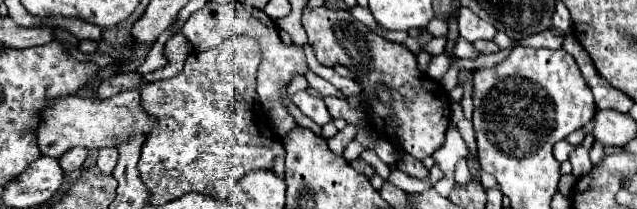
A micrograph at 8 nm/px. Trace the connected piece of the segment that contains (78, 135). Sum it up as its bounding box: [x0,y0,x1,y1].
[37,89,157,157]

